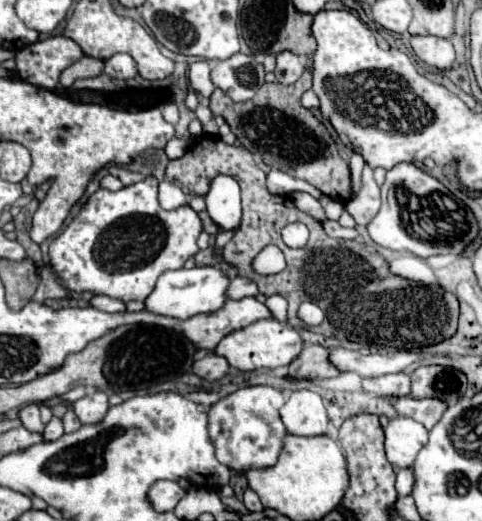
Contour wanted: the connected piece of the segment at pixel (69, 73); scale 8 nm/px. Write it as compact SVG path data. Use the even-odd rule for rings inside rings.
M83 57L77 63L73 63L71 67L67 67L61 73L61 85L69 87L73 81L83 79L83 77L97 77L103 73L103 61L101 59L93 59L93 57Z

